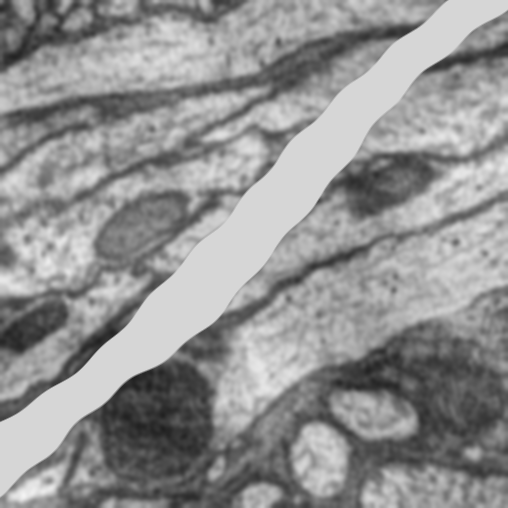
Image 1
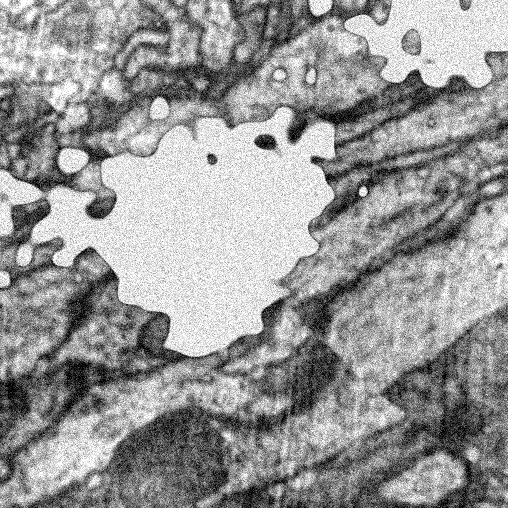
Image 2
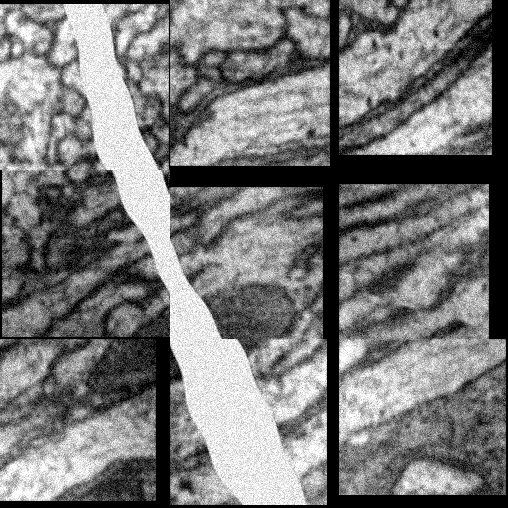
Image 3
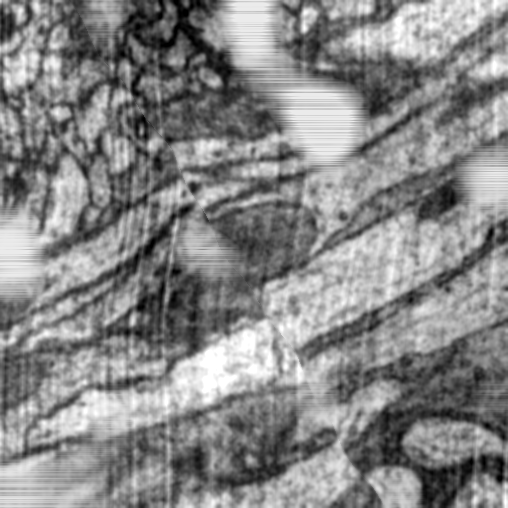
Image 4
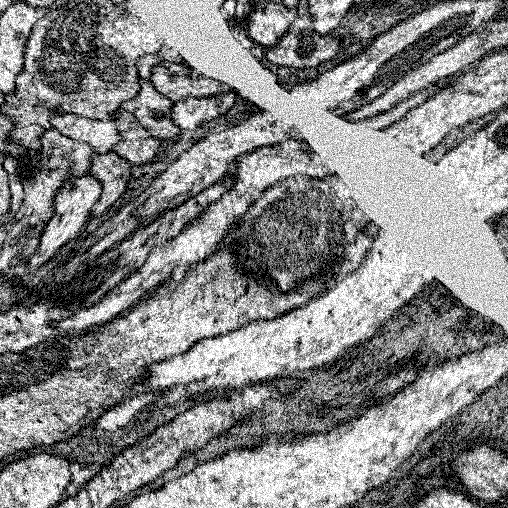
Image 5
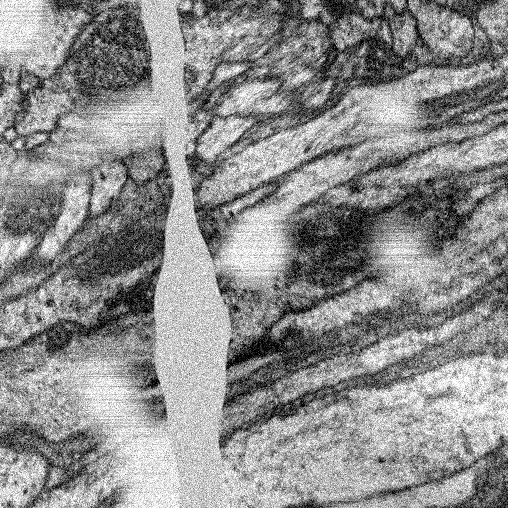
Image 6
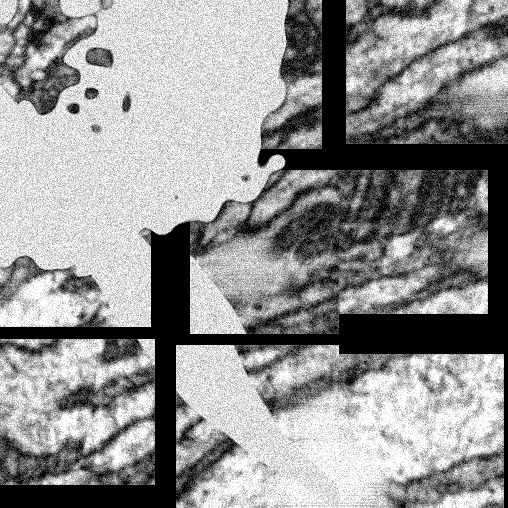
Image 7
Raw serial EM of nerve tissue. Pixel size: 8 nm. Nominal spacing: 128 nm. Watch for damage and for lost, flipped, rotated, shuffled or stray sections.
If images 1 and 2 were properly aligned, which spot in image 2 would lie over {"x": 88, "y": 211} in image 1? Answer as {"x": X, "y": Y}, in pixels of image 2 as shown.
{"x": 121, "y": 310}

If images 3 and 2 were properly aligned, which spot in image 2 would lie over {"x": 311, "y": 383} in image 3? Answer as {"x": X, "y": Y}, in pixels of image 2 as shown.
{"x": 317, "y": 366}

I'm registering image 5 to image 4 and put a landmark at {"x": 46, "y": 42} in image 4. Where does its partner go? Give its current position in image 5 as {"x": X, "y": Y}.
{"x": 27, "y": 39}

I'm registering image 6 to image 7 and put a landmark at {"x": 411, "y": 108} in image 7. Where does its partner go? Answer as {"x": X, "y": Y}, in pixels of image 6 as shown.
{"x": 440, "y": 147}

